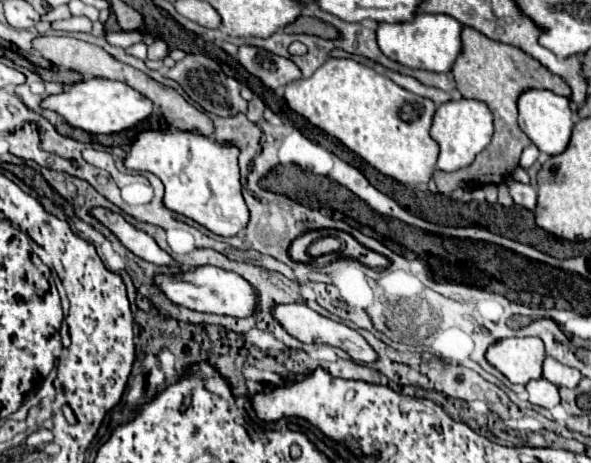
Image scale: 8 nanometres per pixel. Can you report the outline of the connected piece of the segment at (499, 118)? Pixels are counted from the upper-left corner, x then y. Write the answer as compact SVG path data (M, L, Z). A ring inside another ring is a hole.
M462 27L460 35L462 35L462 51L460 51L460 57L456 57L456 61L452 65L452 75L456 79L456 87L466 99L478 99L490 107L490 111L494 113L494 135L492 135L490 145L484 149L484 153L480 153L480 157L476 157L476 161L472 165L460 169L456 173L438 171L434 175L436 187L444 195L450 195L452 189L460 181L470 183L470 185L480 185L480 183L500 185L518 167L522 149L526 145L530 145L528 135L516 123L516 117L518 117L516 99L524 89L540 87L540 89L548 89L556 95L570 97L568 83L562 77L550 73L540 61L536 61L532 55L526 55L520 47L492 41L472 27ZM524 55L526 55L526 65L524 65Z

